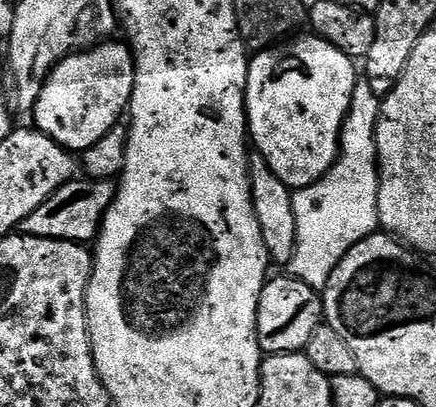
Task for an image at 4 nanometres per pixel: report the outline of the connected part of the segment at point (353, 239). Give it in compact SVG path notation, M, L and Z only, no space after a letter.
M359 79L356 91L352 91L352 103L342 124L342 139L338 147L338 158L334 166L316 183L294 193L296 211L296 251L292 255L288 269L298 280L308 283L316 290L326 288L332 271L360 243L360 239L370 237L379 228L378 223L378 152L376 151L376 126L378 126L378 107L380 98L372 91L369 81Z

